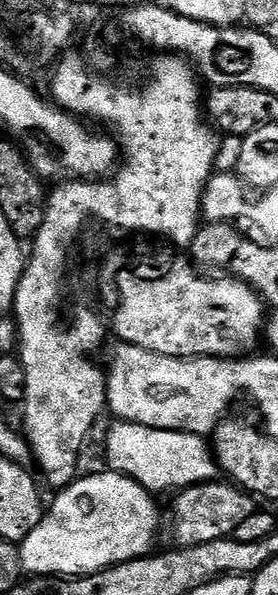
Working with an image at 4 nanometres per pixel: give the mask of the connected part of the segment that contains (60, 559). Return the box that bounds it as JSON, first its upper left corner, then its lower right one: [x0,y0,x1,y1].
[20,469,158,577]

